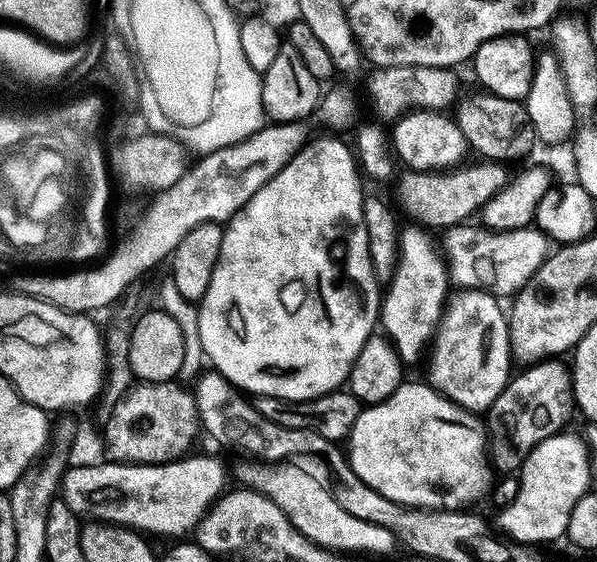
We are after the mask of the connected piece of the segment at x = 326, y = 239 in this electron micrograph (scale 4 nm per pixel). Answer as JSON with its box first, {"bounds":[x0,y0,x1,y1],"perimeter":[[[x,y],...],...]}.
{"bounds":[198,137,381,401],"perimeter":[[[319,137],[308,140],[301,151],[297,151],[297,155],[293,155],[293,159],[289,159],[289,163],[285,163],[285,167],[281,167],[281,171],[277,171],[277,175],[273,175],[273,179],[269,179],[269,183],[265,183],[265,187],[261,187],[261,191],[257,191],[257,195],[253,195],[253,199],[249,199],[249,203],[242,205],[231,220],[226,222],[223,230],[223,238],[221,239],[221,251],[217,255],[217,267],[213,267],[213,279],[209,279],[209,287],[205,291],[203,300],[198,302],[199,307],[199,330],[201,331],[201,347],[203,348],[203,356],[209,362],[210,368],[216,373],[220,373],[226,381],[231,382],[236,389],[247,395],[255,397],[264,397],[265,395],[273,395],[280,397],[282,401],[308,401],[314,397],[320,397],[326,393],[336,392],[340,388],[339,385],[348,380],[351,376],[351,368],[357,359],[357,355],[361,351],[361,347],[365,347],[365,343],[373,336],[377,329],[377,322],[381,317],[381,285],[377,280],[373,271],[373,263],[369,255],[369,235],[365,231],[365,219],[363,218],[363,199],[365,190],[359,186],[360,170],[357,168],[357,157],[351,149],[343,141],[338,141],[335,137]]]}

